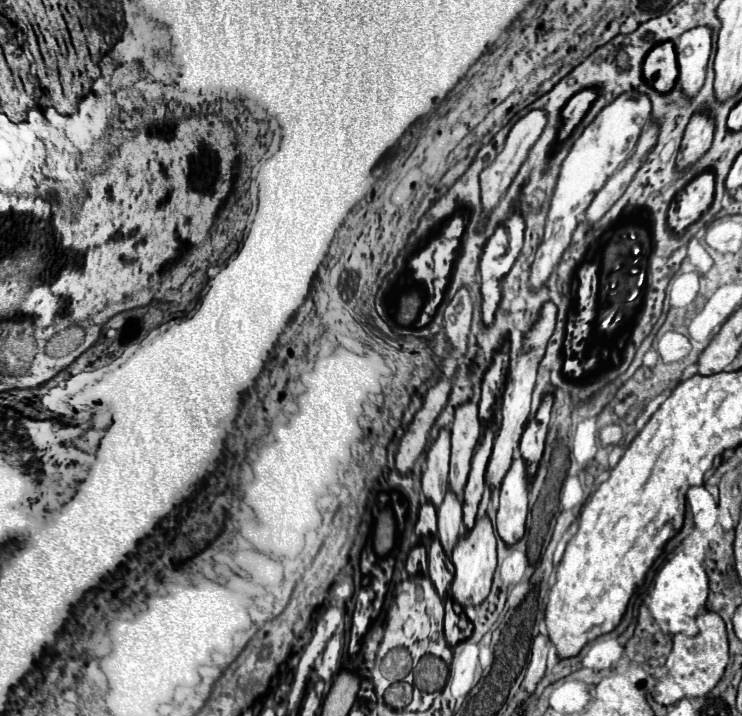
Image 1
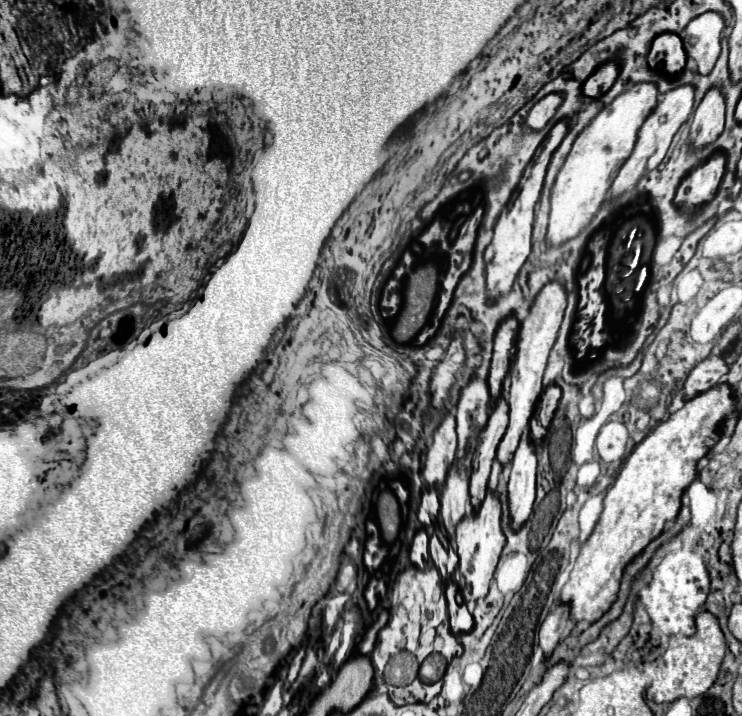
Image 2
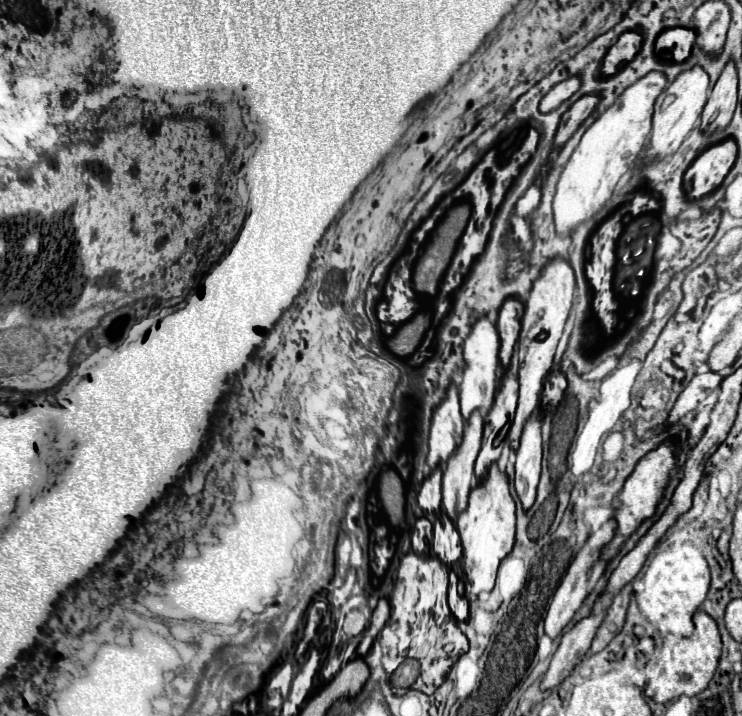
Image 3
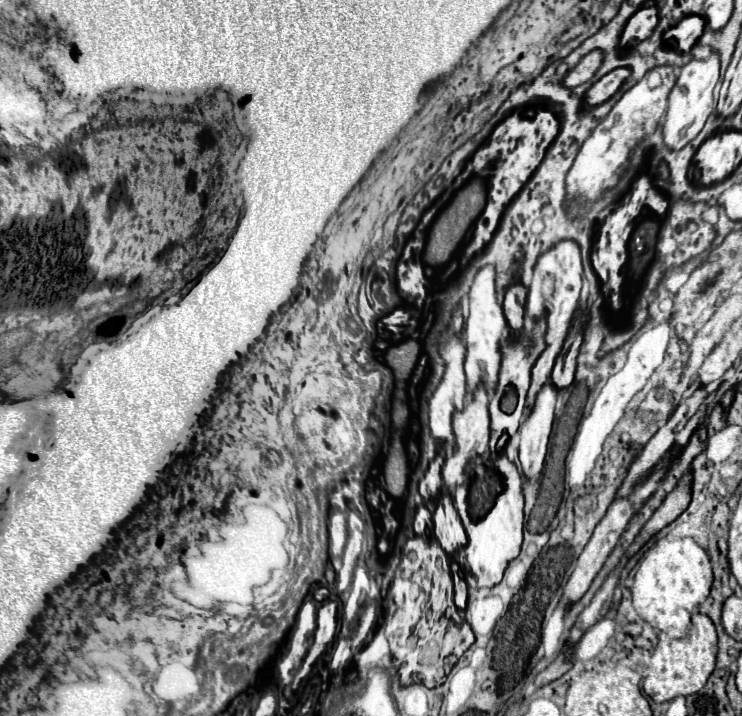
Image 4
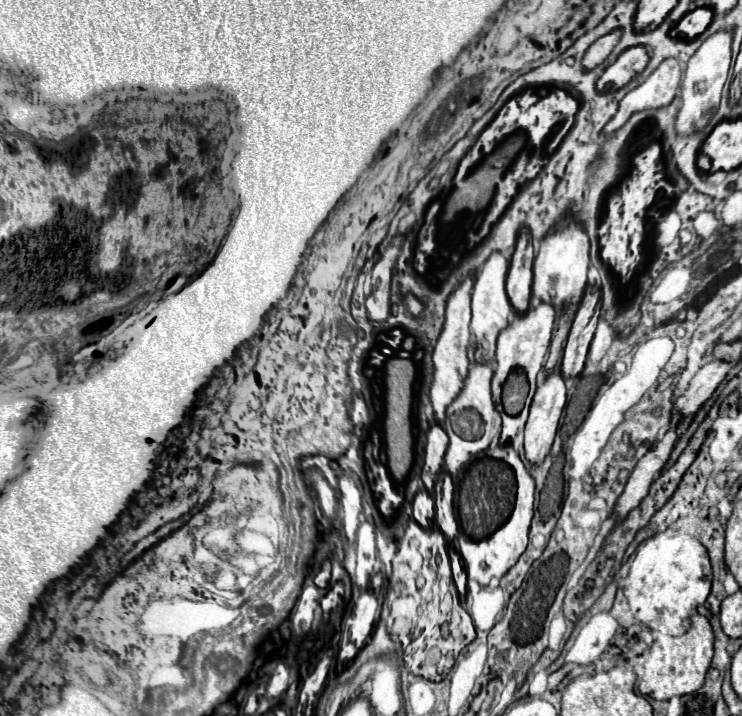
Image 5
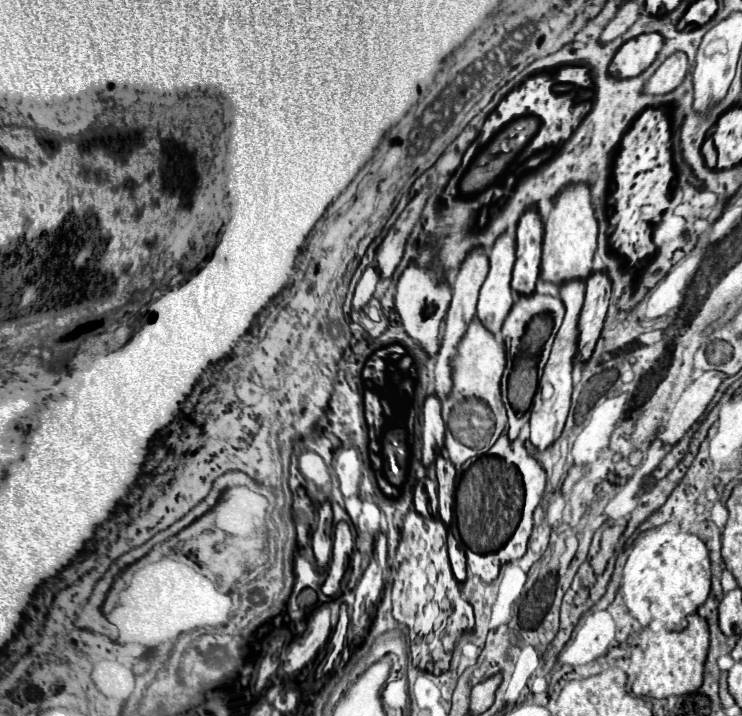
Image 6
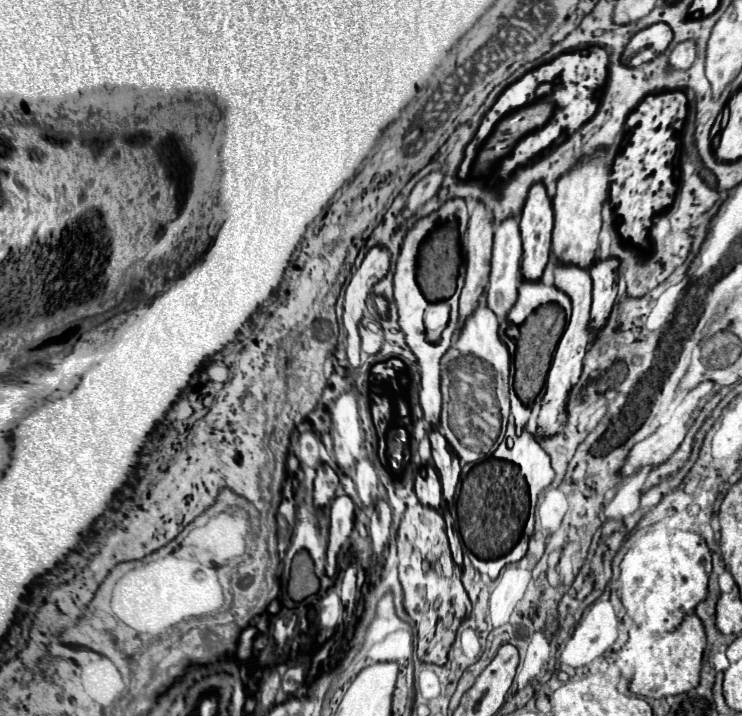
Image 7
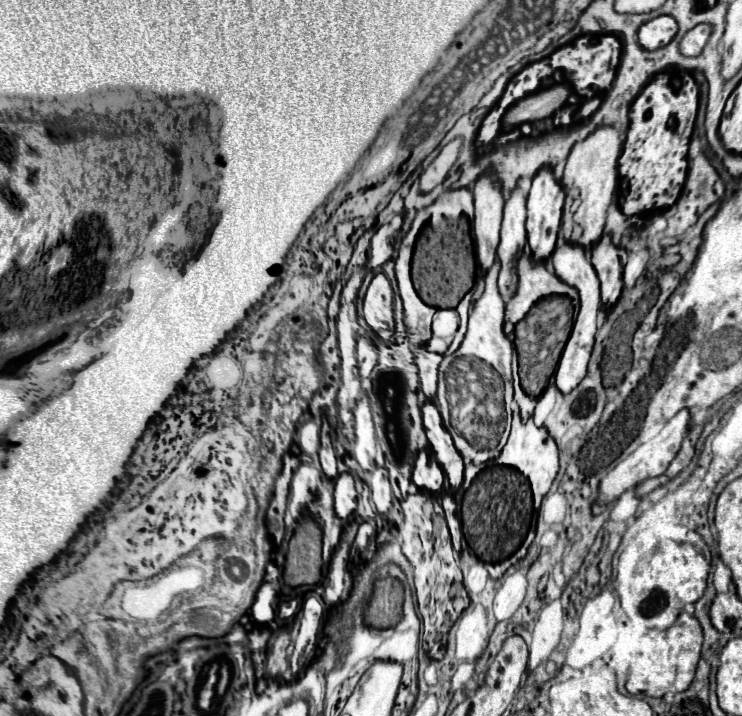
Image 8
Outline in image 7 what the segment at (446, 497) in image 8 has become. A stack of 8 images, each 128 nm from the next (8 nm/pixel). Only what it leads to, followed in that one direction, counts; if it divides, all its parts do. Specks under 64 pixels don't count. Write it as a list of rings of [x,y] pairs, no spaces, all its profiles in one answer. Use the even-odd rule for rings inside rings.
[[[444,510],[444,520],[446,523],[446,534],[449,540],[449,546],[454,562],[462,567],[463,565],[463,545],[461,538],[455,527],[455,520],[450,516],[450,512]]]

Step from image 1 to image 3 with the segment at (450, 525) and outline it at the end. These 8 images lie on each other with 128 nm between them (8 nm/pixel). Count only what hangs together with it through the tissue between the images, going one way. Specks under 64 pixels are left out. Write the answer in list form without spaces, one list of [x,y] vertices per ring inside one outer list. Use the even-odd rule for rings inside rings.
[[[472,412],[470,420],[464,426],[462,444],[444,466],[442,506],[452,522],[462,512],[460,510],[462,502],[466,502],[468,506],[468,492],[472,490],[472,476],[474,476],[474,460],[478,456],[482,442],[482,428],[484,428],[482,414]]]

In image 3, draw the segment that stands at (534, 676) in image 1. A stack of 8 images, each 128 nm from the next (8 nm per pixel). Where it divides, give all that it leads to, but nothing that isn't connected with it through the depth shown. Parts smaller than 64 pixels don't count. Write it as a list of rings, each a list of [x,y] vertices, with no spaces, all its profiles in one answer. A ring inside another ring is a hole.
[[[610,518],[606,524],[602,524],[602,528],[600,528],[598,532],[594,532],[594,534],[588,538],[588,542],[584,544],[584,548],[578,552],[578,556],[576,556],[576,558],[574,558],[574,562],[570,564],[570,568],[568,568],[568,572],[566,572],[564,580],[560,582],[560,586],[558,586],[558,590],[556,590],[554,598],[552,598],[552,604],[550,604],[550,608],[548,608],[546,620],[544,620],[544,632],[546,632],[546,636],[550,636],[552,640],[554,640],[556,636],[560,636],[560,634],[562,634],[564,626],[566,626],[566,624],[574,618],[576,610],[582,606],[584,598],[588,596],[588,580],[590,580],[592,566],[596,564],[596,560],[598,560],[598,556],[600,556],[602,546],[604,546],[606,542],[610,542],[610,540],[612,540],[612,536],[614,536],[614,528],[616,528],[616,522],[614,522],[612,518]]]

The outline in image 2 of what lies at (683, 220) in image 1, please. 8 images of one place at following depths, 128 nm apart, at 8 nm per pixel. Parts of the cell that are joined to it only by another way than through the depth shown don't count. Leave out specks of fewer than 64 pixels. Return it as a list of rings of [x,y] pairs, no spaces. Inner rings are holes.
[[[718,152],[698,168],[694,168],[682,180],[674,202],[680,208],[690,208],[690,210],[698,210],[702,208],[702,204],[708,204],[720,186],[720,180],[724,176],[724,166],[726,166],[724,156]]]

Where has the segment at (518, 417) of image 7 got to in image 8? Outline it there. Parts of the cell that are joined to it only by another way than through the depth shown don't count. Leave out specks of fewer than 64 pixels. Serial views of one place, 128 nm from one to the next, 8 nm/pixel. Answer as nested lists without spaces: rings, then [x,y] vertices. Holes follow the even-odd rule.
[[[515,352],[514,358],[512,360],[514,400],[516,400],[516,404],[520,406],[520,418],[522,418],[523,422],[526,422],[528,418],[532,416],[532,412],[534,412],[534,406],[536,406],[536,400],[524,394],[524,390],[522,390],[520,384],[518,368],[519,368],[518,357],[517,357],[517,353]]]

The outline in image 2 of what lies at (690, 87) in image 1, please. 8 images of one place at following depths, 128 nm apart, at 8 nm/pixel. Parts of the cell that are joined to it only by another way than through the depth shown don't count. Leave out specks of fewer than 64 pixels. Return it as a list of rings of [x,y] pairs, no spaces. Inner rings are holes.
[[[716,12],[696,16],[684,30],[684,52],[696,62],[698,74],[710,74],[720,54],[720,34],[724,18]]]

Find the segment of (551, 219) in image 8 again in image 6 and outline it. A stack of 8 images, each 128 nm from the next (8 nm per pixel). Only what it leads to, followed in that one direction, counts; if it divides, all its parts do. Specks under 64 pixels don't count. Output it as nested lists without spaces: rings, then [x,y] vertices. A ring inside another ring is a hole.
[[[528,210],[516,230],[516,264],[512,270],[512,288],[520,296],[534,292],[534,284],[540,274],[542,256],[542,220],[536,210]]]

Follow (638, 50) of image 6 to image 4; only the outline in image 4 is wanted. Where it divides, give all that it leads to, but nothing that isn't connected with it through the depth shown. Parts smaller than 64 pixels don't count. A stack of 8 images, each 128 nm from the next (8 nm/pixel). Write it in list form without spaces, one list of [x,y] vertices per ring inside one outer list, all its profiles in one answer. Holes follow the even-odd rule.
[[[616,68],[598,82],[592,84],[592,88],[584,94],[584,108],[594,108],[602,102],[606,102],[610,96],[616,94],[616,90],[622,86],[622,82],[628,78],[628,68]]]

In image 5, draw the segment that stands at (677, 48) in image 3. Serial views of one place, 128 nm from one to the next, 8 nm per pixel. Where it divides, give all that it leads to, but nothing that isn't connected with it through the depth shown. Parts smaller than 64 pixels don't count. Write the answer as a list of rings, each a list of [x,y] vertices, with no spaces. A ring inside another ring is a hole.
[[[696,8],[696,10],[688,12],[674,28],[680,36],[684,36],[686,40],[692,40],[708,28],[710,20],[712,20],[712,10],[710,8]]]

